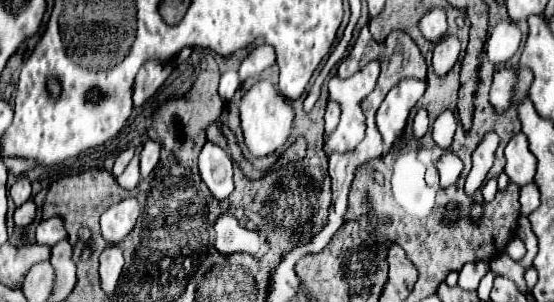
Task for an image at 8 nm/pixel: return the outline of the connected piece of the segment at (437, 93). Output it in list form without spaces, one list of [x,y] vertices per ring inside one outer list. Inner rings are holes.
[[[458,61],[458,62],[457,62],[457,63],[456,63],[456,65],[455,65],[455,66],[454,66],[454,67],[453,67],[453,69],[451,69],[451,73],[449,73],[449,75],[445,75],[445,77],[441,77],[441,79],[427,79],[427,91],[425,91],[425,95],[423,95],[423,97],[421,97],[421,101],[419,101],[419,107],[421,107],[421,105],[423,105],[423,107],[425,107],[425,109],[427,109],[427,111],[429,111],[429,117],[431,117],[431,123],[433,123],[433,121],[435,121],[435,117],[437,117],[437,115],[441,115],[441,113],[443,113],[443,111],[445,111],[445,109],[455,109],[455,110],[454,110],[454,111],[455,111],[455,114],[456,114],[456,115],[457,115],[457,110],[456,110],[456,108],[455,108],[455,101],[457,101],[457,89],[459,89],[459,79],[457,79],[457,77],[459,77],[459,75],[460,75],[460,69],[461,69],[461,62],[460,62],[460,61]]]

